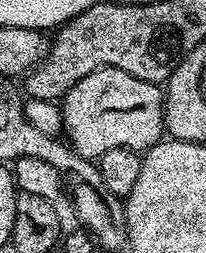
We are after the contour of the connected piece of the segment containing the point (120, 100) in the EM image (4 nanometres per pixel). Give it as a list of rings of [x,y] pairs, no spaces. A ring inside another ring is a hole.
[[[105,68],[77,80],[61,99],[63,134],[71,149],[82,158],[97,160],[109,148],[129,148],[146,152],[165,134],[163,100],[165,94],[156,83],[137,80],[129,72]]]

